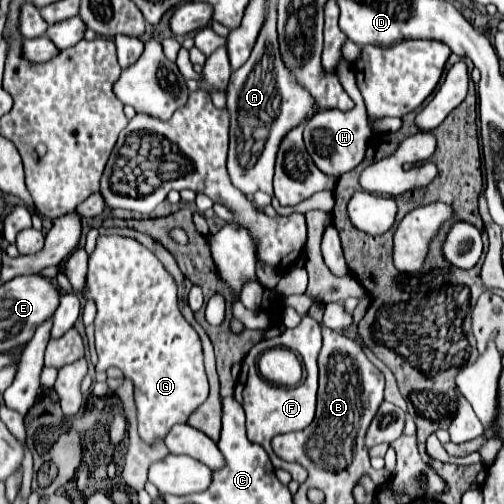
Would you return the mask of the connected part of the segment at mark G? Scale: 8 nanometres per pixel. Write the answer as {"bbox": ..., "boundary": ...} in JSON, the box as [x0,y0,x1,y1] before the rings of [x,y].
{"bbox":[83,236,209,446],"boundary":[[[99,236],[95,252],[89,256],[87,290],[83,290],[83,294],[85,298],[93,298],[97,302],[95,346],[99,362],[95,368],[97,372],[105,372],[109,366],[115,366],[125,374],[125,378],[133,380],[139,436],[143,438],[143,442],[149,442],[149,446],[155,446],[157,440],[165,440],[171,426],[187,424],[187,418],[205,402],[209,394],[199,334],[181,316],[177,284],[175,280],[171,280],[171,274],[155,258],[155,254],[133,238]]]}

